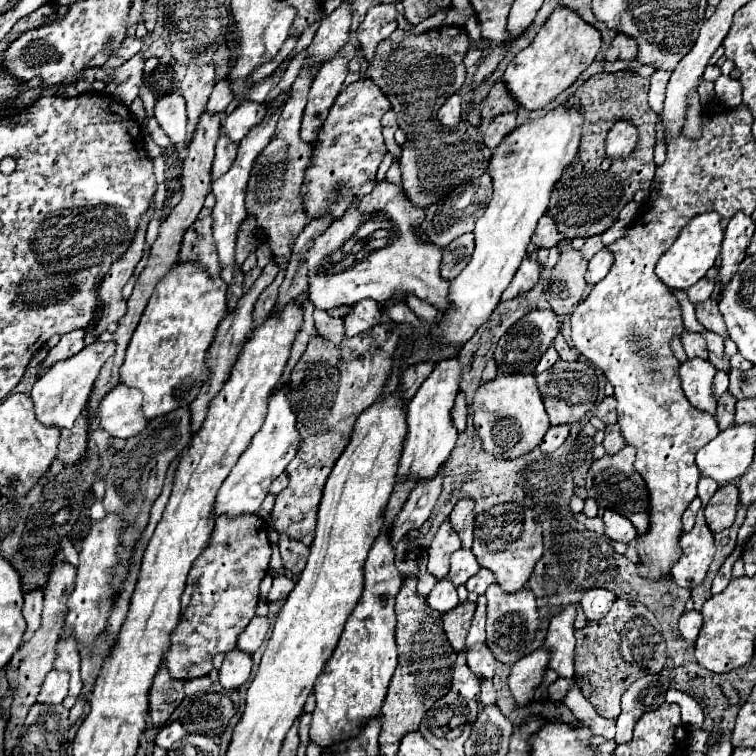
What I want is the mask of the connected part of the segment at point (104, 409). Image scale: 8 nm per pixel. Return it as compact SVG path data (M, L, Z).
M118 382L98 406L98 418L102 428L116 438L130 438L138 434L138 430L146 428L146 418L140 412L142 392L128 388Z

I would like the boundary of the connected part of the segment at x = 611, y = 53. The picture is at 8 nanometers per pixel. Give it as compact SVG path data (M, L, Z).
M618 34L608 52L606 52L606 60L614 62L614 60L634 60L638 54L638 44L634 42L634 38L626 36L626 34Z

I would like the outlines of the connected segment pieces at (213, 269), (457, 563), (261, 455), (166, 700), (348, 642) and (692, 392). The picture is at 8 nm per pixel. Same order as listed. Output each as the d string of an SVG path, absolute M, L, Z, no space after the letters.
M206 216L206 218L198 218L184 232L178 262L200 264L202 268L206 268L206 272L212 278L216 278L216 276L220 276L222 268L220 268L218 250L214 246L214 238L212 238L212 228L210 226L212 226L212 218Z
M460 548L452 554L450 558L450 580L460 586L464 584L470 576L474 576L476 572L480 570L480 564L476 562L476 556L472 554L472 550L466 550L466 548Z
M290 380L284 382L282 388L272 394L268 414L266 414L262 428L254 434L250 446L242 452L236 466L232 468L232 472L228 474L228 478L224 480L224 484L218 490L216 504L214 504L216 516L226 514L232 518L238 514L256 514L260 510L262 500L268 494L270 484L286 470L290 460L296 456L296 452L302 444L302 436L296 428L296 416L290 408L290 396L292 396Z
M166 666L160 668L160 672L154 678L154 684L150 688L150 718L154 726L164 726L166 720L172 716L176 706L184 698L184 682L172 680Z
M400 478L394 484L394 492L390 496L384 514L382 532L374 540L364 564L364 592L344 626L344 632L340 636L334 654L326 662L326 668L322 670L314 686L316 708L312 712L310 740L318 742L320 746L328 746L330 740L352 736L364 720L380 712L380 706L386 698L388 682L396 670L396 658L398 658L394 642L394 626L396 626L394 598L402 588L402 576L394 566L394 548L390 532L394 518L406 504L406 498L410 496L410 490L414 486L416 486L414 478Z
M692 358L680 364L678 376L682 382L682 390L692 406L698 406L710 414L716 410L716 398L712 396L712 378L716 368L702 358Z

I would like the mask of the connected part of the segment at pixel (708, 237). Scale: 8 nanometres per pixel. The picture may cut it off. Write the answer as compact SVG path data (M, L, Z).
M706 212L696 216L686 224L686 228L680 232L676 242L662 254L662 258L656 264L656 274L658 278L668 286L668 288L690 288L694 286L700 278L706 276L706 272L714 266L718 254L720 254L720 244L724 240L724 230L720 224L720 214L718 212Z

